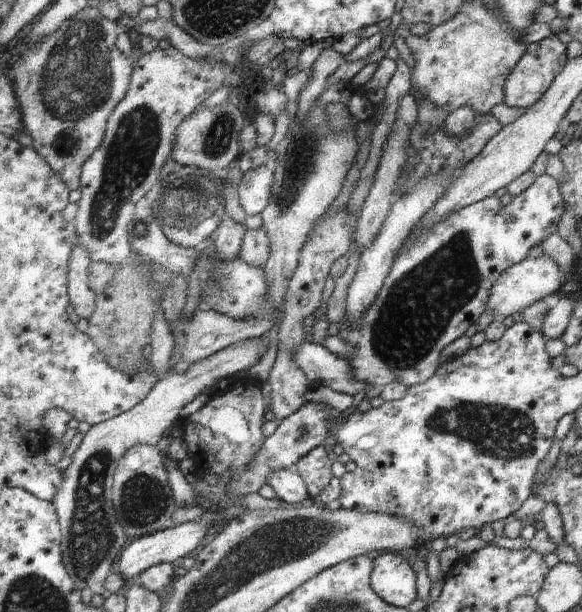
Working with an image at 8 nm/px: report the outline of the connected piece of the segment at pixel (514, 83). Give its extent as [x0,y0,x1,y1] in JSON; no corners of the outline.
[505,34,565,109]

